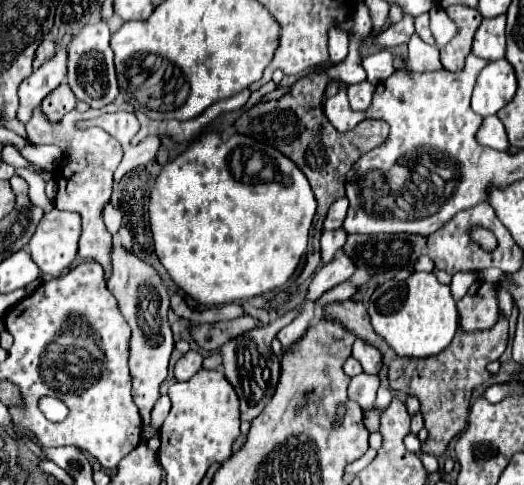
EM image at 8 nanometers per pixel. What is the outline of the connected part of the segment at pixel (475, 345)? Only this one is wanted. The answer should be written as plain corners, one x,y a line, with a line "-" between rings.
342,301
334,303
334,313
324,313
328,319
336,319
342,325
348,325
348,331
352,331
356,337
368,341
382,353
382,361
388,367
388,379
390,387
404,391
408,395
414,395
420,401
420,411
424,417
424,427
428,429
428,439
422,443
422,451
430,455
442,455
448,447
450,439
464,429
468,419
468,401
470,393
480,387
482,383
492,379
492,373
488,373
486,365
490,361
496,361
508,343
508,321
500,315
498,325
488,331
480,333
460,333
452,339
452,345
444,349
444,353
438,353
436,357
400,357
392,351
392,347
380,339
380,335
372,329
368,311
364,303
360,301

